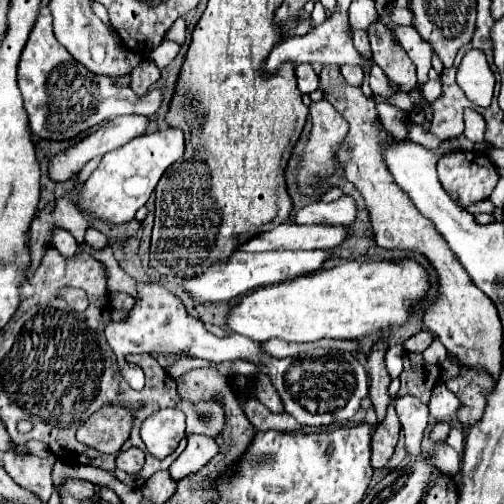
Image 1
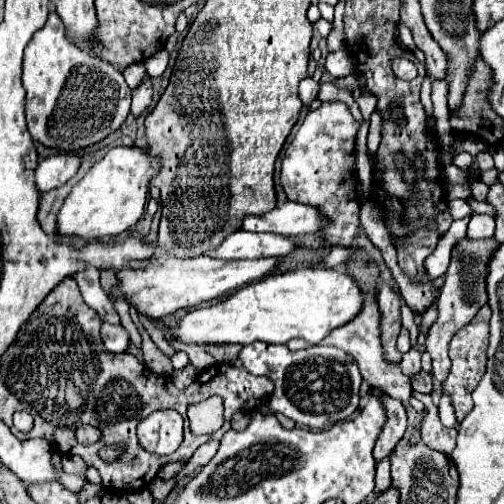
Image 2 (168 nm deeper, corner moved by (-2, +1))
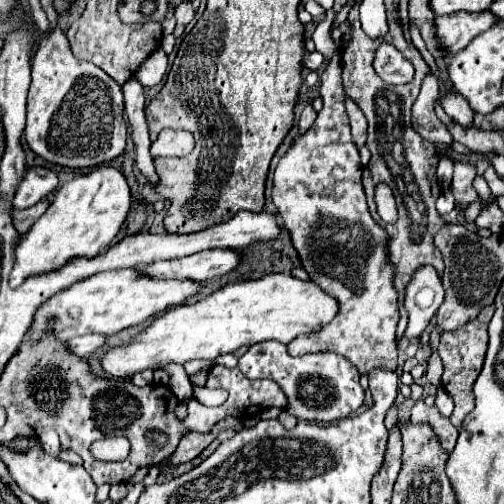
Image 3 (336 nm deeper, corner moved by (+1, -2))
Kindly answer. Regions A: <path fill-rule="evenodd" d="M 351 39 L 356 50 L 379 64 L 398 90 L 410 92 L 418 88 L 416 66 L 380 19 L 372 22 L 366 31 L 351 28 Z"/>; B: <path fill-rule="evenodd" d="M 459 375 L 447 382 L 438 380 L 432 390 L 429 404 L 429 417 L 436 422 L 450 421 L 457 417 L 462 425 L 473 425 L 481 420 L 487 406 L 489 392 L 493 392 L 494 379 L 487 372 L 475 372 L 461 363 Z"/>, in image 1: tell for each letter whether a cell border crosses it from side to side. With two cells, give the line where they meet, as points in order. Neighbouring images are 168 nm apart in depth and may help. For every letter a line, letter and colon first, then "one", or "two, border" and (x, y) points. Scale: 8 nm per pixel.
A: two, border (366, 31), (371, 48), (371, 58)
B: two, border (445, 382), (447, 387), (460, 401), (455, 416)

